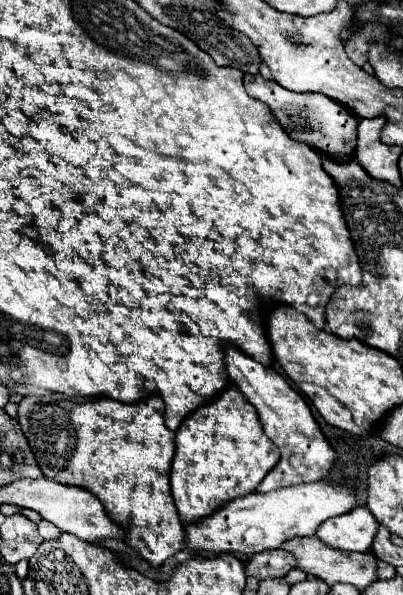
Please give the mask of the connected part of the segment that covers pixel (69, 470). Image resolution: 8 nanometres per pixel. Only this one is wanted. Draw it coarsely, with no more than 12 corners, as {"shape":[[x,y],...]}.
{"shape":[[24,397],[44,475],[154,567],[184,547],[174,433],[138,403]]}

